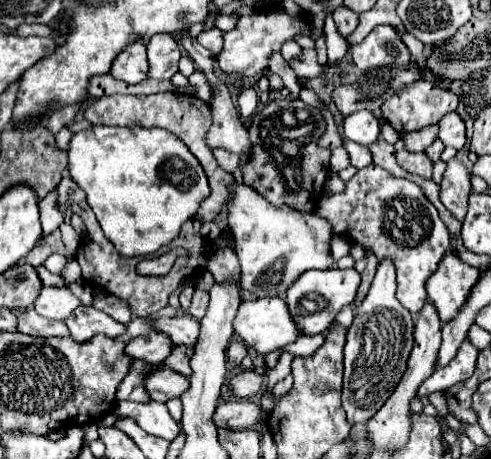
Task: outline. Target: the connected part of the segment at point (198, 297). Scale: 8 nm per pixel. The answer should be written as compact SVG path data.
M195 290L187 314L193 316L195 320L201 320L203 314L205 314L205 310L207 310L207 304L209 304L209 294L205 294L205 292L201 292L201 290Z

